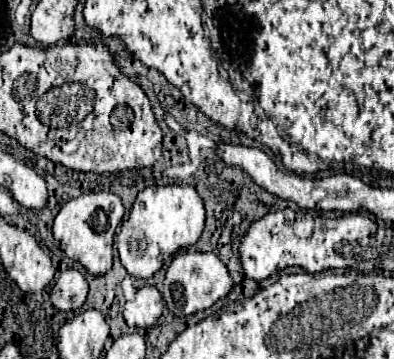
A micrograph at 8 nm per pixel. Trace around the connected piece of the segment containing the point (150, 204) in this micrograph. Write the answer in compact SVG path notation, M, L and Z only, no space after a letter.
M188 184L148 186L138 194L130 210L130 216L122 224L122 230L118 234L116 246L120 262L132 278L148 280L162 268L164 258L170 258L180 248L196 244L202 230L204 230L204 204L192 186Z

